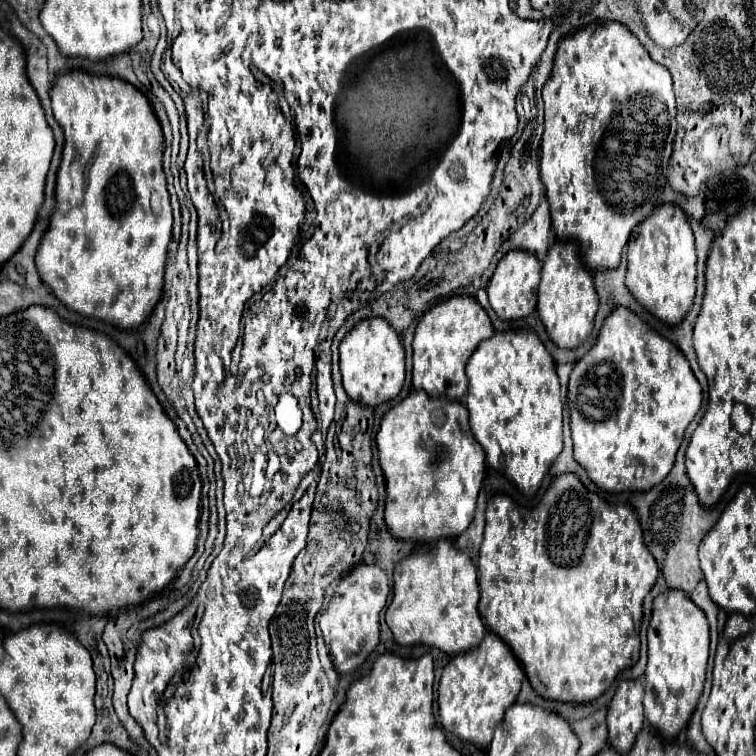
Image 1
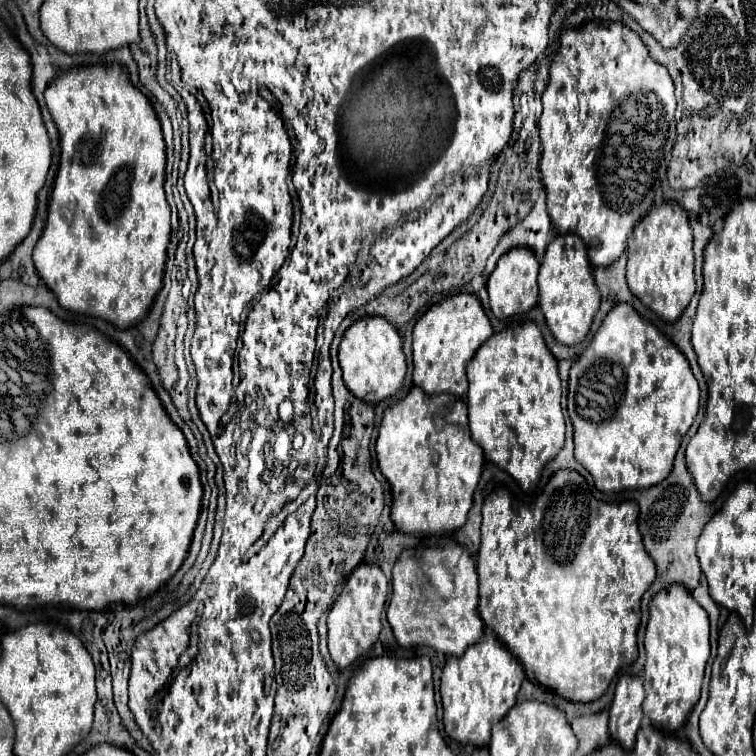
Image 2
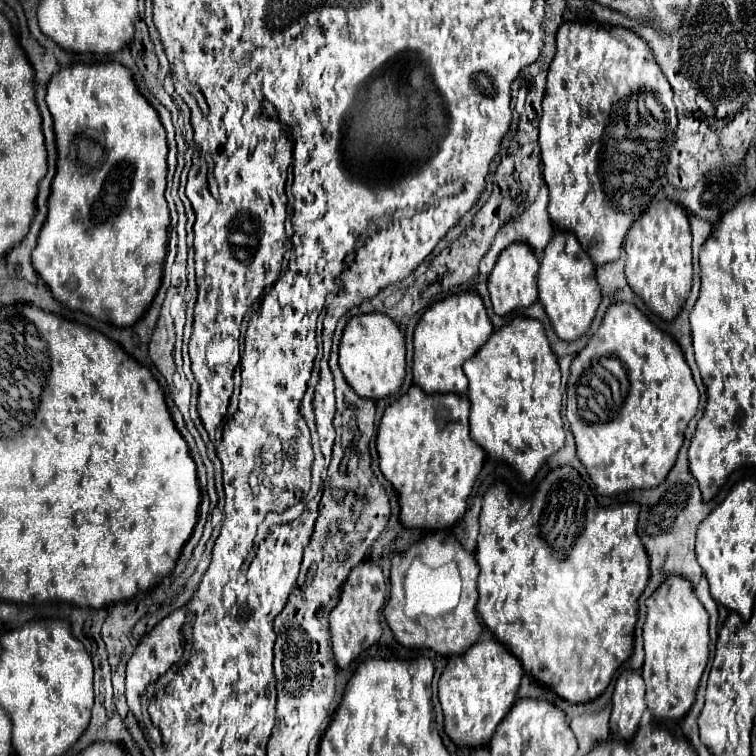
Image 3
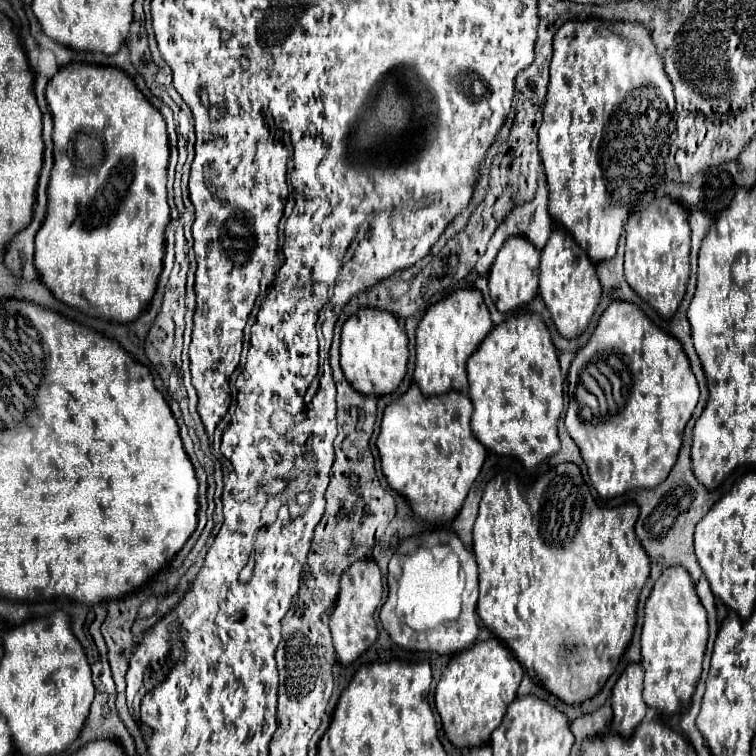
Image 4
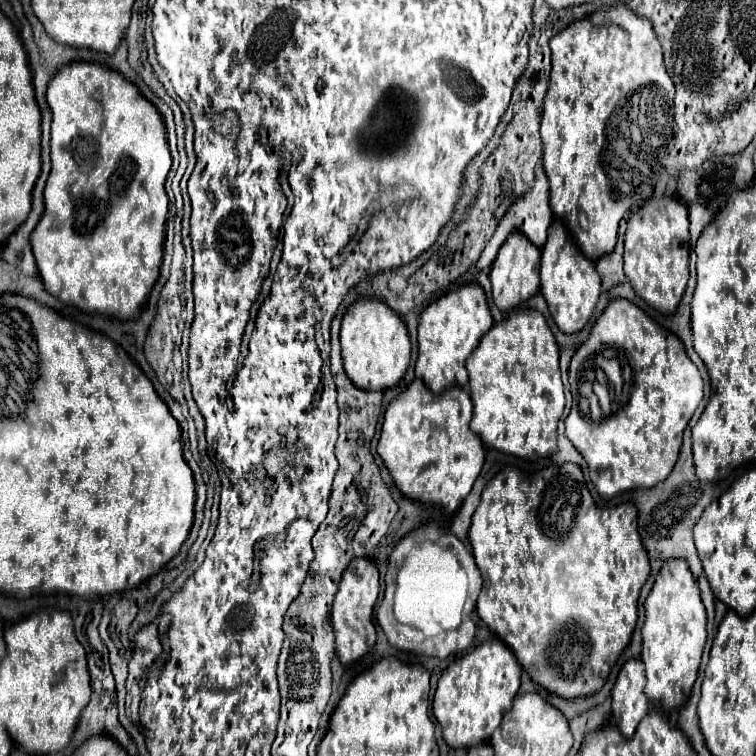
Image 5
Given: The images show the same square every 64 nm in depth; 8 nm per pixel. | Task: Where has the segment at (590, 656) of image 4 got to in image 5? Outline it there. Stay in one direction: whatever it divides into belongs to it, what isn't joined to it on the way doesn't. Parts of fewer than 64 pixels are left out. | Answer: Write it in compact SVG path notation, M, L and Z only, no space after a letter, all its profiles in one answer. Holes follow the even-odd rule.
M566 464L566 472L562 472L562 466L548 466L540 472L532 476L526 476L524 472L516 470L516 472L498 472L484 488L482 492L480 506L472 518L472 528L470 528L470 544L472 544L472 554L474 560L480 568L482 574L482 590L478 596L478 606L476 612L478 616L488 624L488 628L500 636L502 642L506 642L506 646L510 646L510 650L514 652L514 656L518 658L520 666L524 668L524 672L542 688L546 688L548 692L562 696L566 700L576 700L576 698L584 698L590 694L596 694L604 682L608 680L608 674L612 670L612 666L616 664L618 656L622 654L622 650L628 646L632 632L636 628L636 618L638 618L638 596L640 596L640 588L644 586L644 582L650 576L650 564L648 564L648 556L646 550L642 548L642 540L638 534L638 514L636 506L630 502L613 507L613 510L604 510L598 508L586 488L582 470L578 464Z

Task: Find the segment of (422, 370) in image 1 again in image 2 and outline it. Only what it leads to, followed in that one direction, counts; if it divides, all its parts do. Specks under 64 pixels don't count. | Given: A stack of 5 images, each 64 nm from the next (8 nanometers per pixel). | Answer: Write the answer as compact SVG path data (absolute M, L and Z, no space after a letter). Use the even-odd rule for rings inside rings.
M454 294L446 298L440 304L434 304L424 312L424 316L416 322L414 326L414 384L422 388L426 394L454 394L454 396L464 396L468 390L468 380L466 380L466 364L474 356L474 352L494 334L492 324L478 300L476 294Z

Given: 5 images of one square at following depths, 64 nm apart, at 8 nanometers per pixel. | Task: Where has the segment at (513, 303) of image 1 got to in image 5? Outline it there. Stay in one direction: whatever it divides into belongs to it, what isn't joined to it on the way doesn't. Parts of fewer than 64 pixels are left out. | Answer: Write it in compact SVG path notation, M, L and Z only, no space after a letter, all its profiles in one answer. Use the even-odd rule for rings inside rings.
M522 232L510 234L492 264L490 282L492 282L494 304L500 310L514 308L516 304L532 298L540 288L540 248L530 244L530 240L526 240L526 236L522 236Z

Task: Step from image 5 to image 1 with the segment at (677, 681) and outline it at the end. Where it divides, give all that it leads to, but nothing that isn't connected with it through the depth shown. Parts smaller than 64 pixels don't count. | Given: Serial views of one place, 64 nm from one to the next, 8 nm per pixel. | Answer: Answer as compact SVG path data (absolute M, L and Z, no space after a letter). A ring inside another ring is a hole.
M664 592L654 598L648 626L648 666L644 674L644 716L670 742L690 722L704 688L708 662L708 620L704 612L682 592Z

